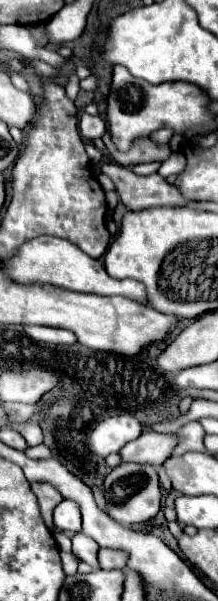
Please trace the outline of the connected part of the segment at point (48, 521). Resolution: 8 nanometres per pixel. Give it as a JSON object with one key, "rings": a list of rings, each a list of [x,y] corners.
{"rings":[[[33,483],[31,489],[33,489],[33,493],[35,493],[37,499],[39,499],[39,507],[41,507],[41,515],[43,515],[45,525],[53,531],[53,529],[55,529],[53,509],[55,509],[55,505],[63,499],[61,493],[59,493],[55,487],[47,485],[47,483]]]}

